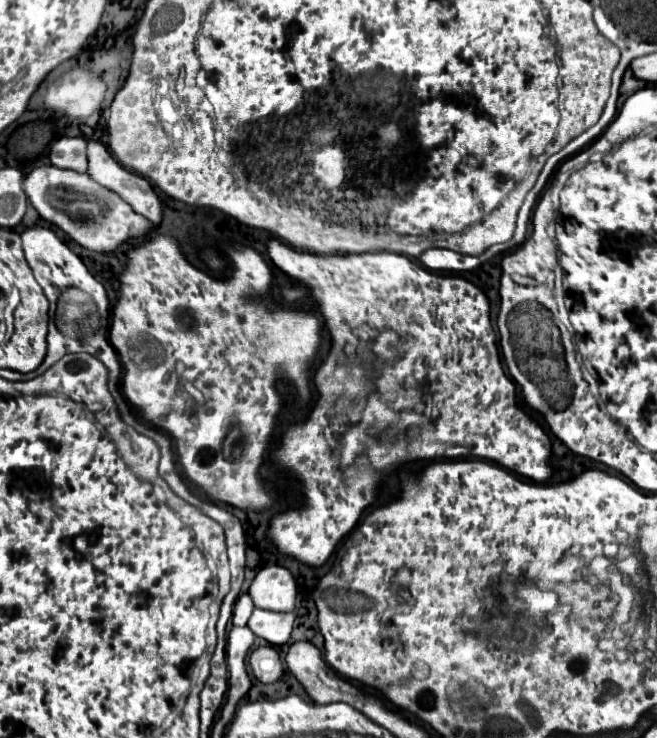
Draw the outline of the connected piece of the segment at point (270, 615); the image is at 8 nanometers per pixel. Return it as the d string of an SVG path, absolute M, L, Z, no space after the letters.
M257 608L249 618L247 626L255 636L267 640L273 646L281 646L291 636L293 620L295 620L295 614L277 614L277 612Z

